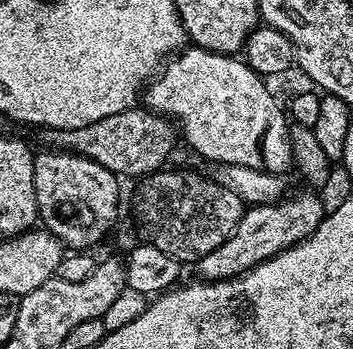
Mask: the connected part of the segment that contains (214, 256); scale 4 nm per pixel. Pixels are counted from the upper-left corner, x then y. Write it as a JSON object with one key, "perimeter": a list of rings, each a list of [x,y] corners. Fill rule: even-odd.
{"perimeter":[[[315,192],[296,193],[285,196],[283,200],[270,205],[253,205],[245,208],[242,219],[236,230],[222,243],[222,247],[214,247],[200,258],[199,276],[206,281],[228,281],[232,277],[241,277],[258,263],[278,255],[282,250],[294,247],[304,241],[320,225],[326,216],[326,208],[315,197]],[[293,195],[293,197],[292,197]]]}

